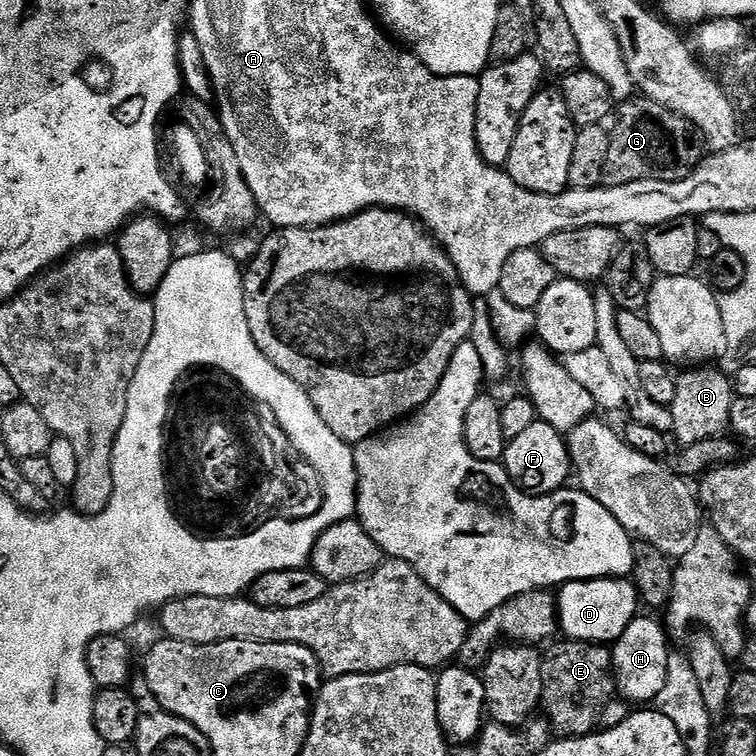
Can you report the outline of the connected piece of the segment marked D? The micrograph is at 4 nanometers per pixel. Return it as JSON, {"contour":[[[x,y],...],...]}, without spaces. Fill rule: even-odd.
{"contour":[[[605,578],[602,580],[569,580],[567,584],[563,585],[558,592],[558,628],[561,633],[565,632],[567,639],[572,642],[583,642],[585,644],[598,644],[601,646],[611,645],[613,642],[619,640],[620,635],[626,630],[626,626],[630,626],[630,622],[637,619],[638,612],[638,597],[634,584],[624,578]]]}

